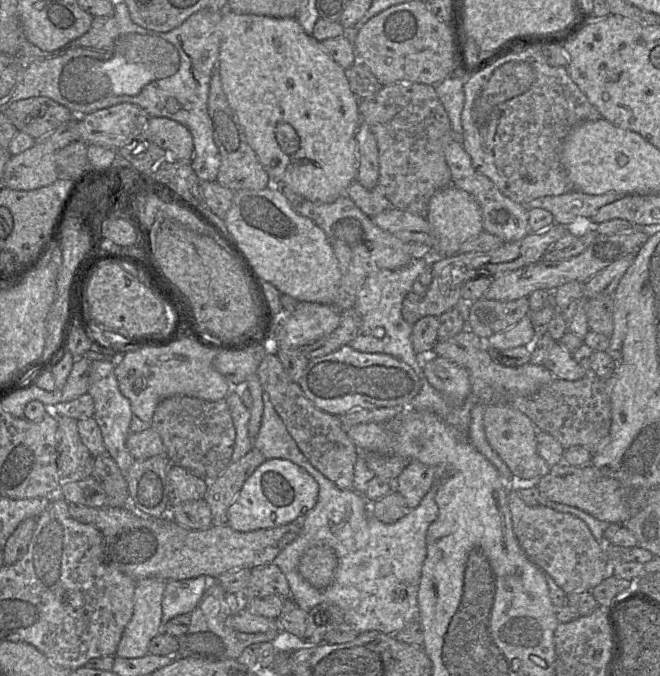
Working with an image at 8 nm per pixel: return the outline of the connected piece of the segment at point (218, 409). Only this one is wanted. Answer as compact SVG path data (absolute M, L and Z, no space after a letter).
M185 395L171 396L158 404L150 424L151 428L161 436L165 446L165 455L171 464L186 468L198 477L212 481L232 463L236 430L225 398L218 401L206 401Z

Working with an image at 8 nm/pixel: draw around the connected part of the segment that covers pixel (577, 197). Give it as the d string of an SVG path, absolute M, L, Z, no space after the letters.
M572 190L562 195L544 196L525 204L528 210L542 208L552 213L554 222L567 226L577 217L592 217L602 206L623 198L627 193L609 191L593 195Z

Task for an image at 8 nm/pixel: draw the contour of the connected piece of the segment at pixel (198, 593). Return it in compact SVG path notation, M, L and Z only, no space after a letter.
M206 576L166 581L162 598L162 630L172 618L192 612L209 585L209 581L211 579Z

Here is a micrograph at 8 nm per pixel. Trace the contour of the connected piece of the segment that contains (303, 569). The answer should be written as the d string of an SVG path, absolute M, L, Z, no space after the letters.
M316 546L305 552L299 562L301 576L313 587L328 587L335 576L338 558L329 546Z

